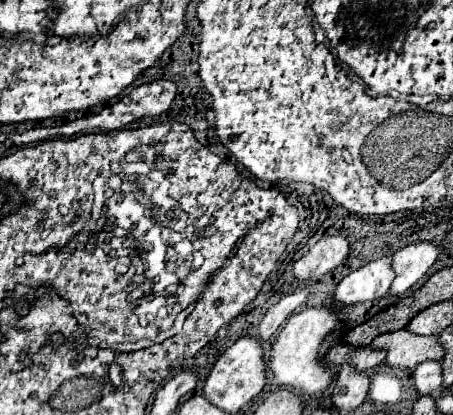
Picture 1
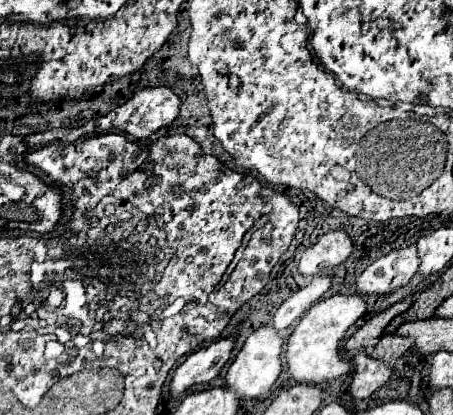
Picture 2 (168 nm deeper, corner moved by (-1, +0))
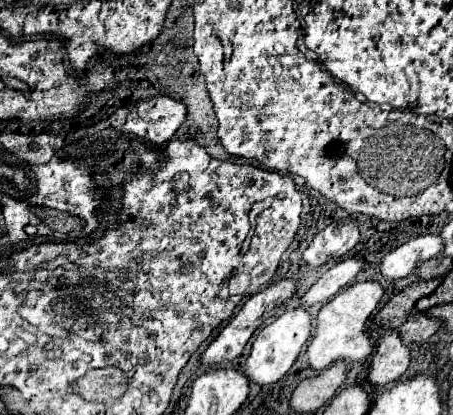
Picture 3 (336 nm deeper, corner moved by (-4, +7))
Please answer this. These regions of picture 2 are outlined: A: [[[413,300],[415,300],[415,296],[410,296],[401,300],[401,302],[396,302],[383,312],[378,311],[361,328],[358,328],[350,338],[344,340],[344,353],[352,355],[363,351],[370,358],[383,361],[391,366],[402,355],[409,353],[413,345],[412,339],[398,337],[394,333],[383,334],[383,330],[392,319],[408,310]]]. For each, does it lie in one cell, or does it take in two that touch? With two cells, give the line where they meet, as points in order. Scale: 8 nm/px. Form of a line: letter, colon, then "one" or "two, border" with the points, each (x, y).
A: one

